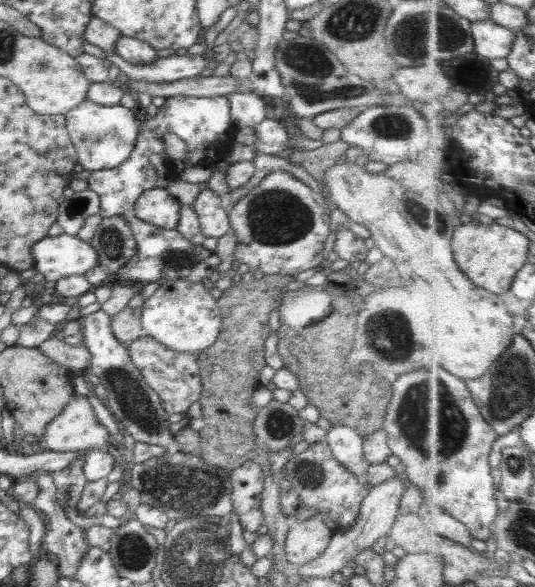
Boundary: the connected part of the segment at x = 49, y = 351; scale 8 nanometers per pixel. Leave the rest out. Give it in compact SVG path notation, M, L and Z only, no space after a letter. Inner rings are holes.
M58 334L48 337L37 349L60 366L76 372L90 364L91 354L84 345L66 343Z

